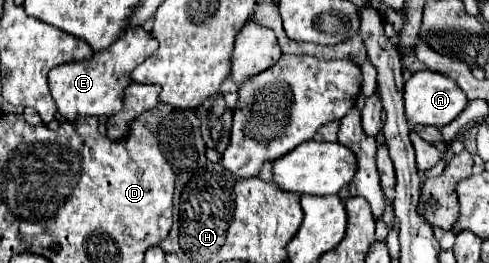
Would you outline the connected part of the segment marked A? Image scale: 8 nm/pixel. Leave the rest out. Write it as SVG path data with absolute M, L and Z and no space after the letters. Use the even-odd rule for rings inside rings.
M422 69L416 71L406 83L404 83L404 105L406 105L406 117L408 123L414 125L434 125L434 127L444 127L450 121L456 119L456 115L462 113L464 105L468 103L466 93L448 77L442 73Z

